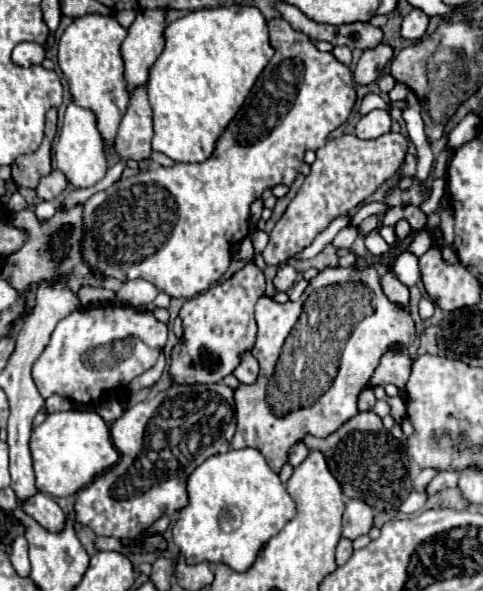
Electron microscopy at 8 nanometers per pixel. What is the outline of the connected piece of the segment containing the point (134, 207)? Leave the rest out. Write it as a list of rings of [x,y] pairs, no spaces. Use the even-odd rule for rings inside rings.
[[[284,18],[268,22],[270,44],[276,54],[258,76],[244,106],[220,136],[214,154],[200,163],[175,163],[170,168],[158,166],[138,172],[132,178],[118,180],[110,188],[94,194],[84,204],[86,238],[82,254],[90,268],[100,270],[116,280],[146,280],[172,298],[192,298],[208,290],[228,270],[232,258],[230,250],[250,232],[248,216],[250,204],[274,184],[290,186],[300,174],[306,150],[318,150],[326,144],[328,134],[346,122],[354,102],[356,90],[352,86],[352,72],[330,52],[320,52],[312,40],[288,26]]]

